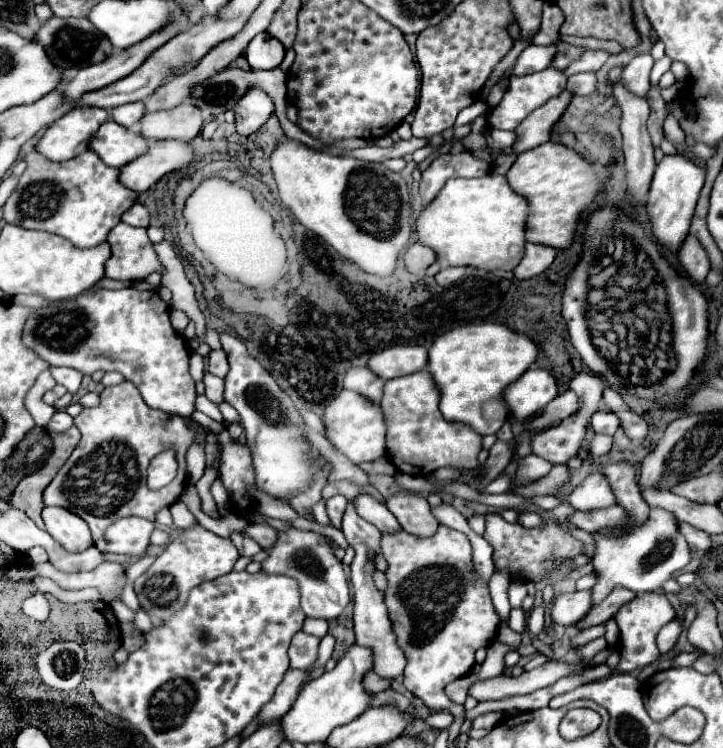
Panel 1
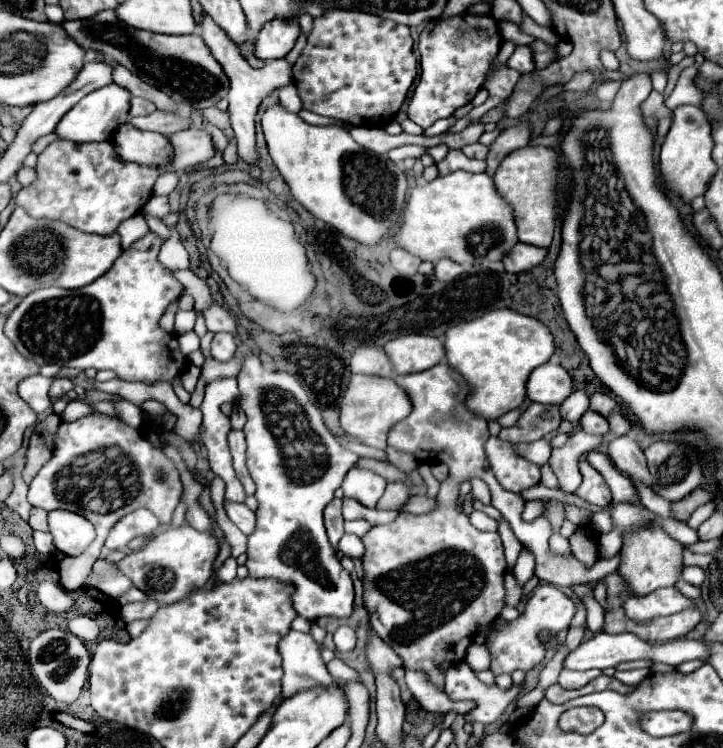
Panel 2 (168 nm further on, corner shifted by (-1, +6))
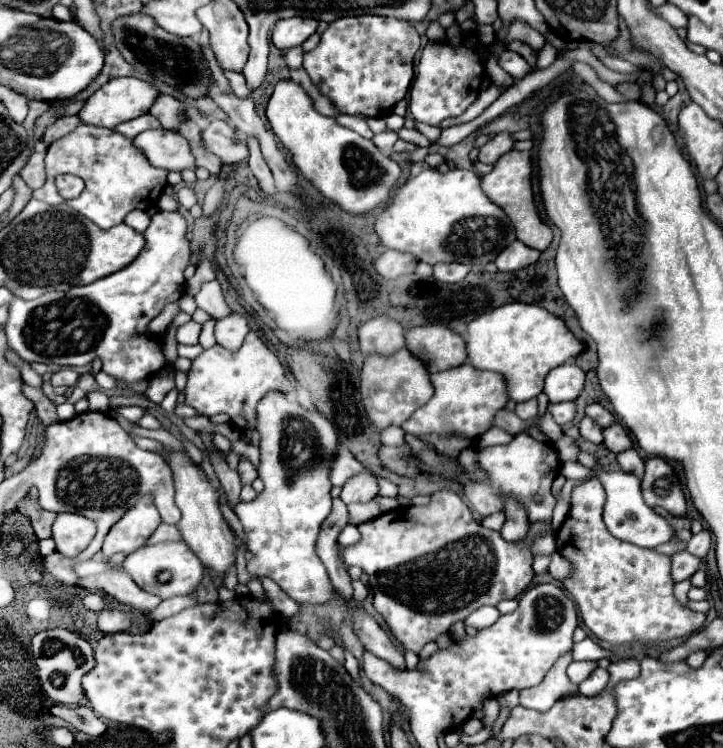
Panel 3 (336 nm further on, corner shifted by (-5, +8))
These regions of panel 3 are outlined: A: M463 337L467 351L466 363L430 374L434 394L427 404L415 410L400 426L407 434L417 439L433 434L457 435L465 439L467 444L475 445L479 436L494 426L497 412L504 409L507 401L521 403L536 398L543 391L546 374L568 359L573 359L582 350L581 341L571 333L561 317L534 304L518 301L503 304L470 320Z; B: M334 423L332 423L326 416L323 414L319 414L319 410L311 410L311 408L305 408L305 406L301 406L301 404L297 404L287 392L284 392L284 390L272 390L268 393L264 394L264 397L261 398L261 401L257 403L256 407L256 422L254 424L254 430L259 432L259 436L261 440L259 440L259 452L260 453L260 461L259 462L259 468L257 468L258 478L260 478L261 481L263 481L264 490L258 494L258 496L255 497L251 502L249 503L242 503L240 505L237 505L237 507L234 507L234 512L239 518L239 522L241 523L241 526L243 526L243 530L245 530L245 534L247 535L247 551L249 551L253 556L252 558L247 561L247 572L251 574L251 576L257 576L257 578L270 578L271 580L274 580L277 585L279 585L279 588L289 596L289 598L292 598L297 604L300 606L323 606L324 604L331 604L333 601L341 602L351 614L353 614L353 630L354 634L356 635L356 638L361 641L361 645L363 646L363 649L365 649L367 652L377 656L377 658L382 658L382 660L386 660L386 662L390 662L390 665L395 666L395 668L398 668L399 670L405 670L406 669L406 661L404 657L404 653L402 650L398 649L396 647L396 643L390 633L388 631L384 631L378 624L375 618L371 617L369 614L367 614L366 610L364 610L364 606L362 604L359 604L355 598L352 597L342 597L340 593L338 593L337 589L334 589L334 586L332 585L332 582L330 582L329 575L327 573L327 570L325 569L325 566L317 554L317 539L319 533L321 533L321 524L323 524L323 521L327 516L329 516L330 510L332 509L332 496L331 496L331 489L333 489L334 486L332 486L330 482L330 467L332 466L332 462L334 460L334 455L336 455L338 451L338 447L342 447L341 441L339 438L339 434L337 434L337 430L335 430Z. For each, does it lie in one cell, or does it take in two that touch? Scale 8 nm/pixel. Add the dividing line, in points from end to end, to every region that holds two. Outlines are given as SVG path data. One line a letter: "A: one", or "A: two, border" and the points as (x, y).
A: two, border (466, 363), (470, 363), (478, 369), (498, 373), (504, 380), (506, 398), (508, 400)
B: one

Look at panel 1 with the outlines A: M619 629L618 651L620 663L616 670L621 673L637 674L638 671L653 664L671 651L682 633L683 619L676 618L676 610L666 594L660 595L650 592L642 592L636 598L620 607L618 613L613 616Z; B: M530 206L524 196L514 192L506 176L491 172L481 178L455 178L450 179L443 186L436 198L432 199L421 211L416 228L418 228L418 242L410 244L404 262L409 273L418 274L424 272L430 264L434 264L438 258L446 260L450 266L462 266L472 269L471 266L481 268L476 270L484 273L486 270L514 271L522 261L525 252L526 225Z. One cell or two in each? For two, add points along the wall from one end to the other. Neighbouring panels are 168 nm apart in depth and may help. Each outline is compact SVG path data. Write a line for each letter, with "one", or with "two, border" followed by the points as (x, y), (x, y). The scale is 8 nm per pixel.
A: two, border (676, 619), (672, 619), (663, 626), (657, 632), (654, 639), (656, 648), (661, 655)
B: two, border (418, 242), (427, 245), (437, 258)

